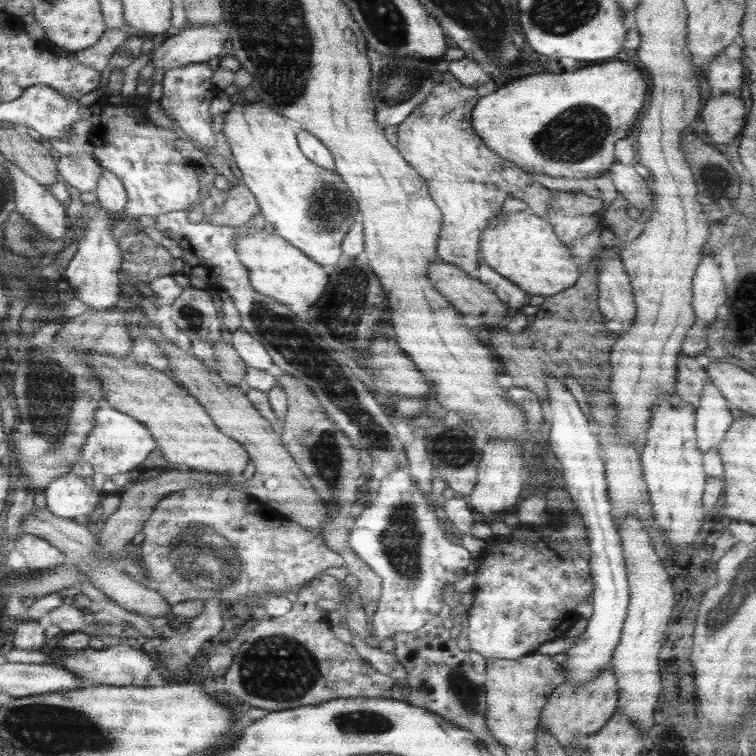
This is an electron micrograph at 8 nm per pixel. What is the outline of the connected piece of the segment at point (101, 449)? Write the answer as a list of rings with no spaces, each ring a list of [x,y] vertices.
[[[102,402],[94,416],[94,428],[90,430],[82,445],[79,457],[90,464],[95,473],[104,474],[104,477],[110,478],[112,474],[124,474],[134,470],[156,447],[152,434],[144,424],[140,424],[138,420],[126,416],[123,412],[112,410],[106,402]]]

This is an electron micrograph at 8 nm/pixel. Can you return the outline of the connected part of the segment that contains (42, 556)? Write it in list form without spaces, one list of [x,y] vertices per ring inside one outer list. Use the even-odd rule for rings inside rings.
[[[20,534],[13,542],[12,548],[24,556],[29,569],[54,568],[65,562],[65,556],[47,540],[34,535]]]

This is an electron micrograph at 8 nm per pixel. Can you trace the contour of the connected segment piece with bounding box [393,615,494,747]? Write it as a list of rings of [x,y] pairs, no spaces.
[[[436,615],[418,630],[393,637],[396,658],[406,669],[408,679],[410,697],[406,702],[438,714],[450,725],[470,731],[485,747],[491,741],[494,743],[494,736],[486,728],[485,676],[474,671],[469,654],[458,647],[443,621]]]

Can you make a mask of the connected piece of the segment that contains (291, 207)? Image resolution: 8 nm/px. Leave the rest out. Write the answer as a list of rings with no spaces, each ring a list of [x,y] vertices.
[[[247,100],[242,104],[236,102],[226,113],[223,126],[223,133],[234,160],[233,167],[240,177],[240,184],[250,190],[255,197],[264,224],[270,225],[274,229],[274,234],[281,236],[322,267],[337,264],[342,255],[344,235],[348,233],[358,214],[356,202],[342,182],[342,177],[332,172],[334,159],[328,147],[304,129],[294,133],[287,125],[287,120],[262,101]]]

